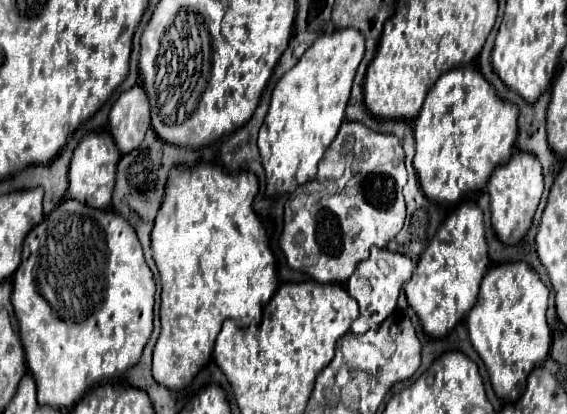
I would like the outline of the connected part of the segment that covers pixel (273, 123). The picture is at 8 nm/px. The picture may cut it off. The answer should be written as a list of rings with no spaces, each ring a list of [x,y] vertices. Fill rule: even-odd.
[[[340,29],[332,33],[324,33],[316,39],[312,49],[304,53],[304,57],[276,83],[268,115],[260,127],[258,149],[262,157],[262,167],[266,171],[266,197],[282,197],[292,193],[298,185],[312,181],[318,171],[318,161],[322,159],[328,145],[334,141],[344,111],[350,99],[350,87],[356,75],[356,69],[364,57],[364,35],[356,29]]]

